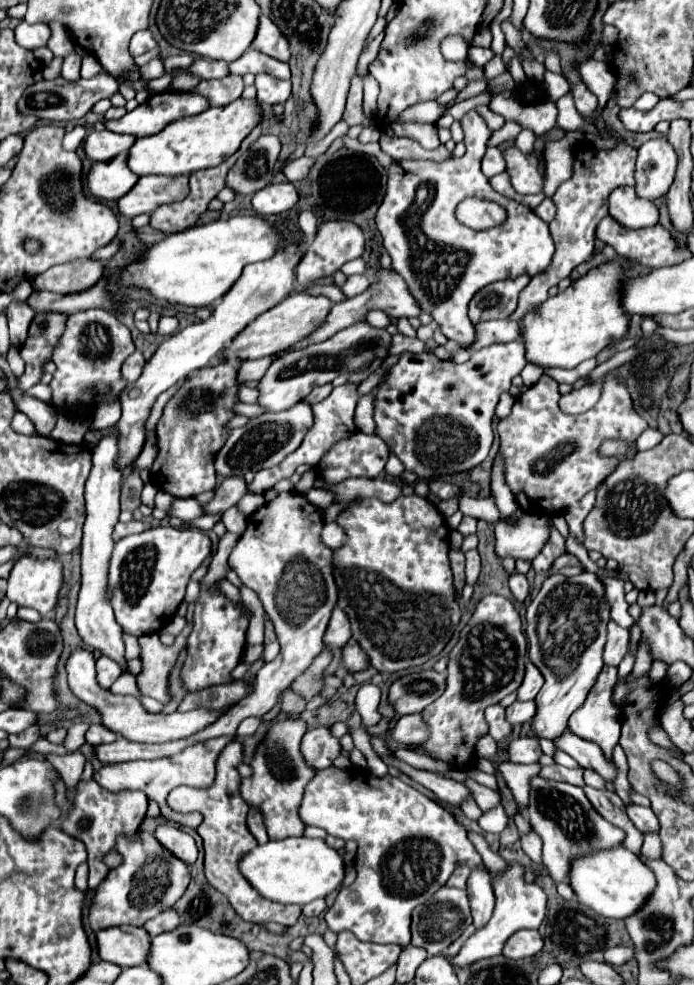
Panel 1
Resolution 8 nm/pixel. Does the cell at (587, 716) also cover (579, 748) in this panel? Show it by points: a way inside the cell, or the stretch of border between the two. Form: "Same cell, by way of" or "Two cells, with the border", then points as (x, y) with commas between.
Two cells, with the border (567, 729), (581, 737), (581, 739), (588, 739), (600, 745), (604, 754), (608, 758), (612, 758)

